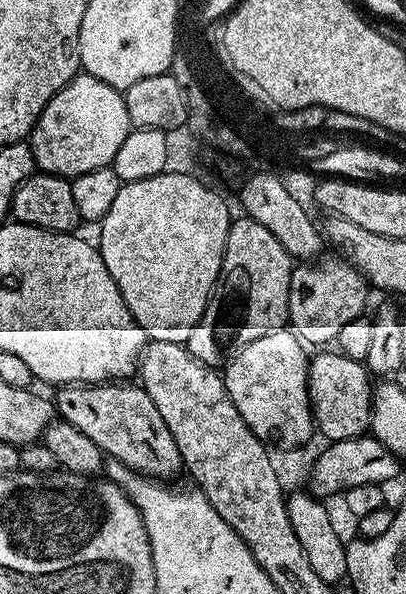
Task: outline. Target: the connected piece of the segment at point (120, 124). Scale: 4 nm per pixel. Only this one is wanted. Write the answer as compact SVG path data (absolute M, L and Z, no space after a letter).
M79 74L55 94L52 102L48 102L34 123L28 143L35 165L41 171L73 178L88 174L88 170L113 165L117 151L131 131L125 95L108 86L108 82L100 82L100 78Z

